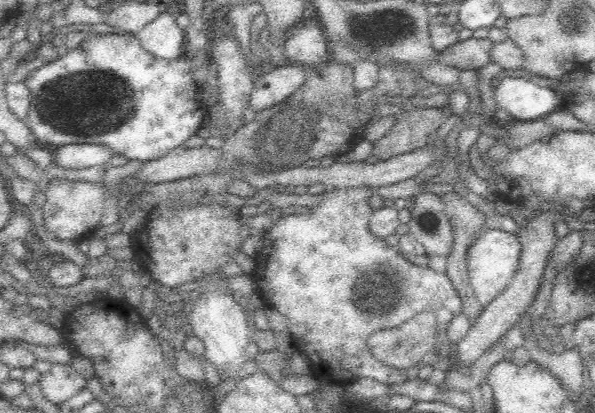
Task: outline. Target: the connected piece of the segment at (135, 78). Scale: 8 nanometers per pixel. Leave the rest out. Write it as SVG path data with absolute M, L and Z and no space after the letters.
M89 32L76 48L62 52L53 62L27 72L24 82L30 89L31 103L24 121L31 129L35 145L59 147L69 143L99 143L109 147L113 155L150 162L183 146L187 139L197 134L203 121L208 119L209 112L199 92L199 84L191 74L194 61L185 55L159 59L140 44L136 34L122 33Z

